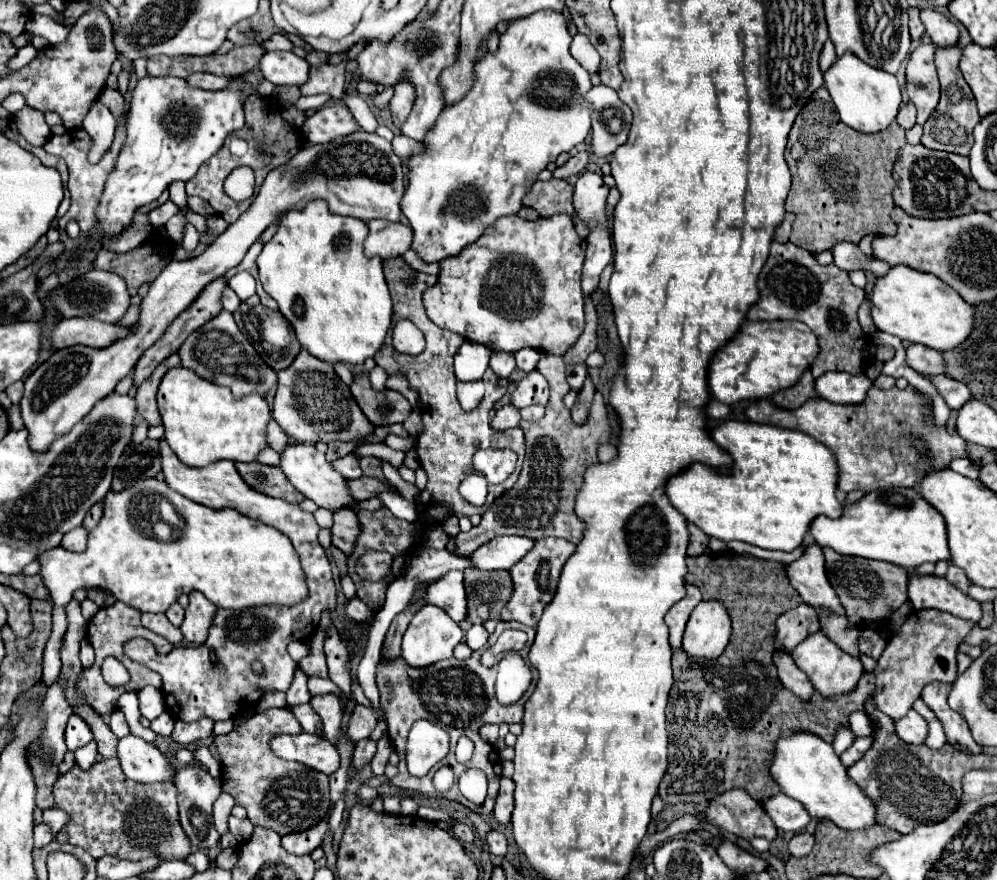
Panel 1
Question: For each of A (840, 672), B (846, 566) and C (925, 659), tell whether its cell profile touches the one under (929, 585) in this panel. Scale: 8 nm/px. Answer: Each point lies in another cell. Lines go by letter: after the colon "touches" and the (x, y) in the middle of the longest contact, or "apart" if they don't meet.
A: apart
B: touches (907, 586)
C: touches (946, 612)

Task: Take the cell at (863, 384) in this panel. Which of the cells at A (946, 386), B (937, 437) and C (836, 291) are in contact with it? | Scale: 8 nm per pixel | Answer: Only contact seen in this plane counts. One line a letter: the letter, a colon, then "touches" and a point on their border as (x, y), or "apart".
A: apart
B: touches (845, 405)
C: touches (840, 371)

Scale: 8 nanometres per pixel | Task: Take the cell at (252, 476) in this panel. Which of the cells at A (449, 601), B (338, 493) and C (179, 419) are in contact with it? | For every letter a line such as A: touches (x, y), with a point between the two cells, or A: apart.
A: apart
B: touches (291, 482)
C: touches (245, 462)

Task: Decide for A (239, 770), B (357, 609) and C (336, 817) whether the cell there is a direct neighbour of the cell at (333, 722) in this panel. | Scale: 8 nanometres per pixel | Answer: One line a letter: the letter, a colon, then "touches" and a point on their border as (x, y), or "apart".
A: apart
B: apart
C: apart

